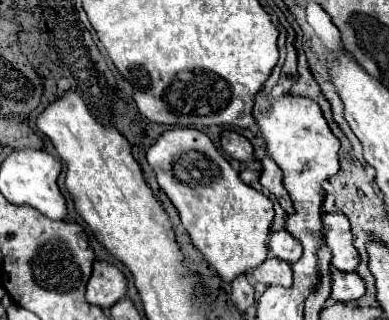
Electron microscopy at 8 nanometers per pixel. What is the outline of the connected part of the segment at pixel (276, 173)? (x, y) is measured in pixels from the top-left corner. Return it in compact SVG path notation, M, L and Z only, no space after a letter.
M262 159L262 175L260 175L260 185L264 189L268 189L282 205L282 209L292 215L294 207L292 207L292 199L286 193L284 185L282 185L282 169L272 161L272 159Z

